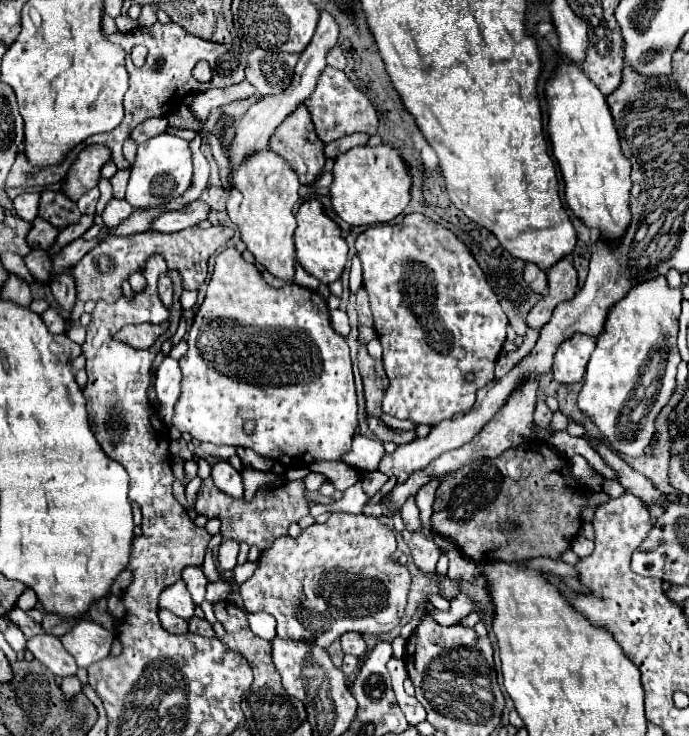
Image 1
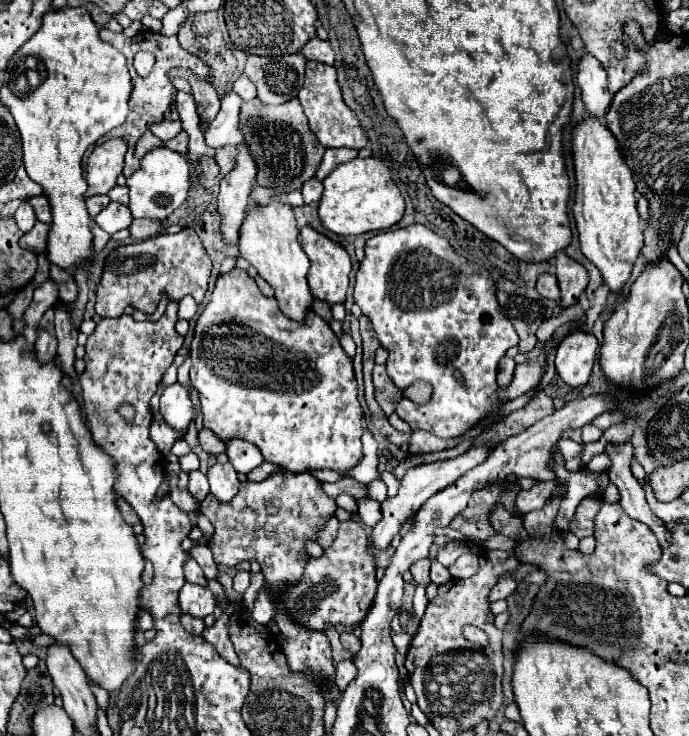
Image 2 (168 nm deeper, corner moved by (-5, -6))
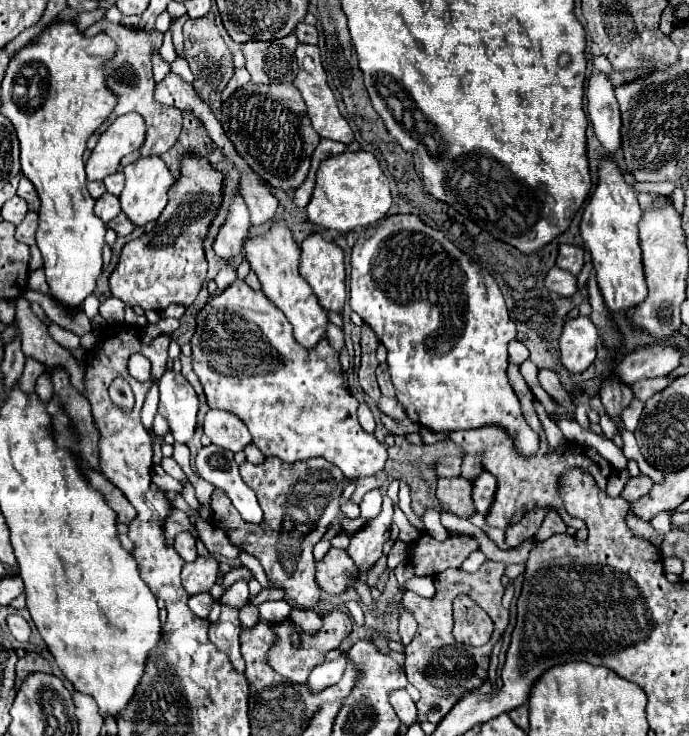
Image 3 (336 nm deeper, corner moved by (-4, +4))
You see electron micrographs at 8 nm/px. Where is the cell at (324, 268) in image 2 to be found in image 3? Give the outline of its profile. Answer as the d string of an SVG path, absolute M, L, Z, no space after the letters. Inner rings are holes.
M322 233L308 235L302 243L302 257L300 257L300 275L310 283L312 291L316 293L320 305L326 311L342 311L346 301L346 273L344 273L344 251L330 241L324 241Z

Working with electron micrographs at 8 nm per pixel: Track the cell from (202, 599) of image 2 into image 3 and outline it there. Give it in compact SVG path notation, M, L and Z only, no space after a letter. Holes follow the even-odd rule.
M198 557L198 561L184 565L182 585L188 595L206 593L214 585L216 573L218 573L218 561L214 557Z

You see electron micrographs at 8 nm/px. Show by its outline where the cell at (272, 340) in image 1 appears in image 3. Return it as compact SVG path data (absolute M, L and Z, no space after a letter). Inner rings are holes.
M236 279L222 293L210 297L210 301L198 311L196 325L198 327L192 337L192 367L204 387L208 407L240 417L248 427L254 445L266 457L274 455L290 465L312 457L324 457L342 469L348 479L374 475L384 467L386 445L360 427L356 417L358 401L350 395L344 383L338 351L330 345L326 335L310 351L298 345L284 313L278 311L262 291L250 289L244 279Z

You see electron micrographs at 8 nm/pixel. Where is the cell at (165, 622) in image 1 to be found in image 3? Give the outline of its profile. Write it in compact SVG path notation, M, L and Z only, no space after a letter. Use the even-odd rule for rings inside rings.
M198 593L198 595L192 595L192 597L188 599L188 607L190 607L192 613L198 615L200 619L206 619L206 617L208 617L212 603L214 603L214 599L210 597L210 593Z

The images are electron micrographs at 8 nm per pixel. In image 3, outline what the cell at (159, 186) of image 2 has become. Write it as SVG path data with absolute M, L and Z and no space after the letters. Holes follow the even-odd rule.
M150 155L150 157L142 157L130 165L124 167L124 175L126 175L126 185L120 193L120 205L122 211L134 221L134 225L142 227L150 221L156 221L162 213L162 209L166 207L166 193L168 189L174 185L174 177L170 173L170 169L166 167L166 163L158 157L158 155Z

